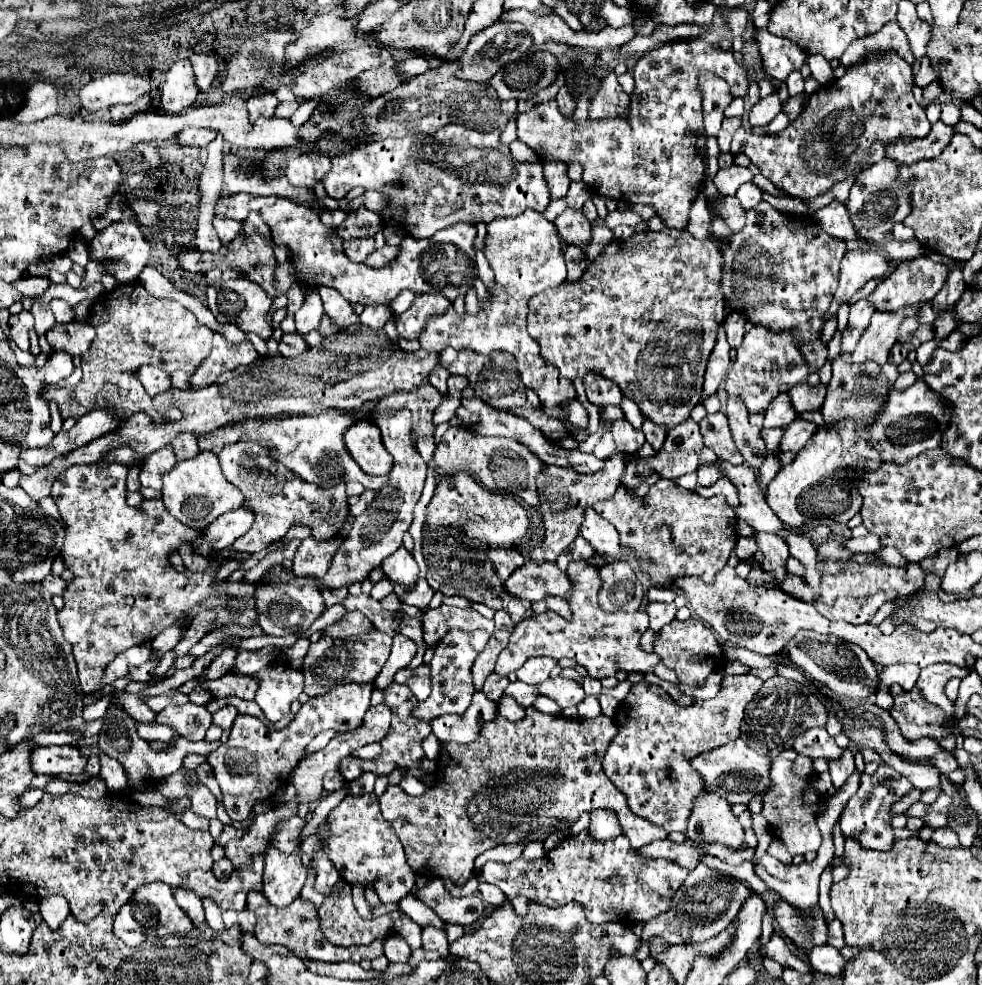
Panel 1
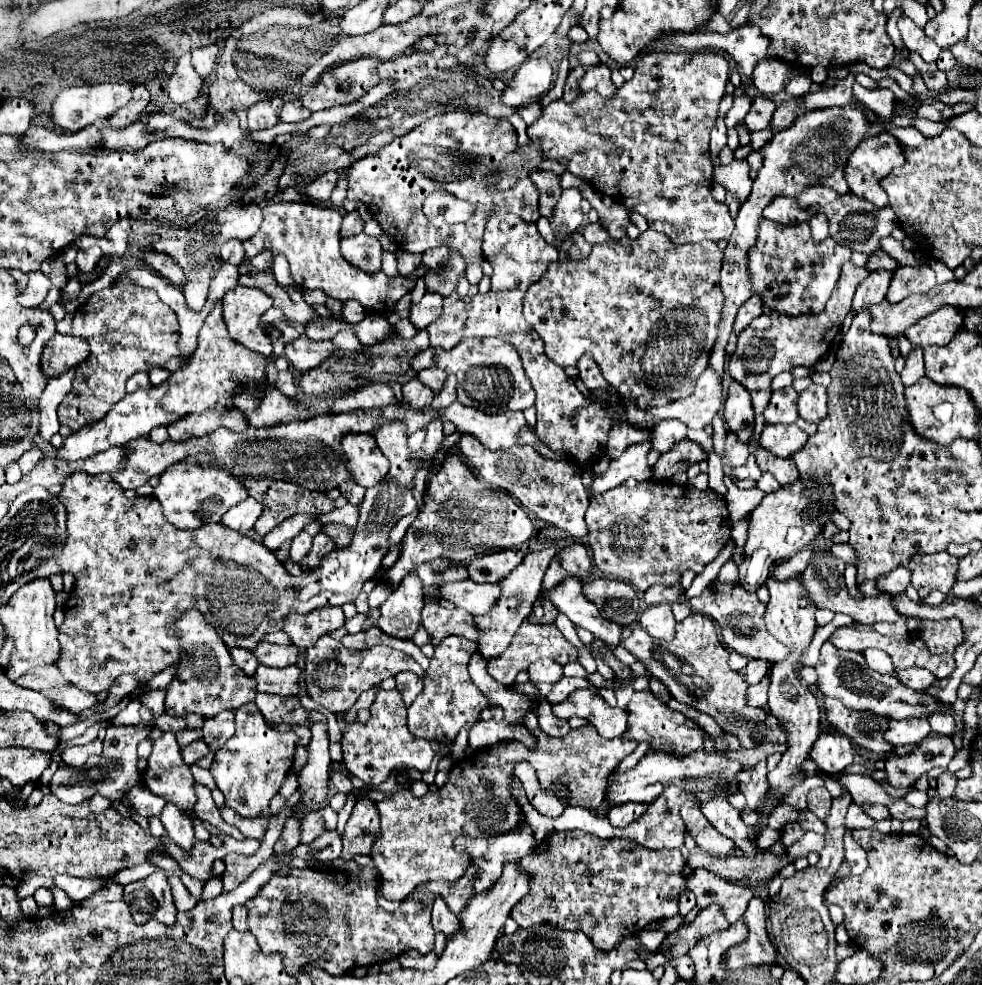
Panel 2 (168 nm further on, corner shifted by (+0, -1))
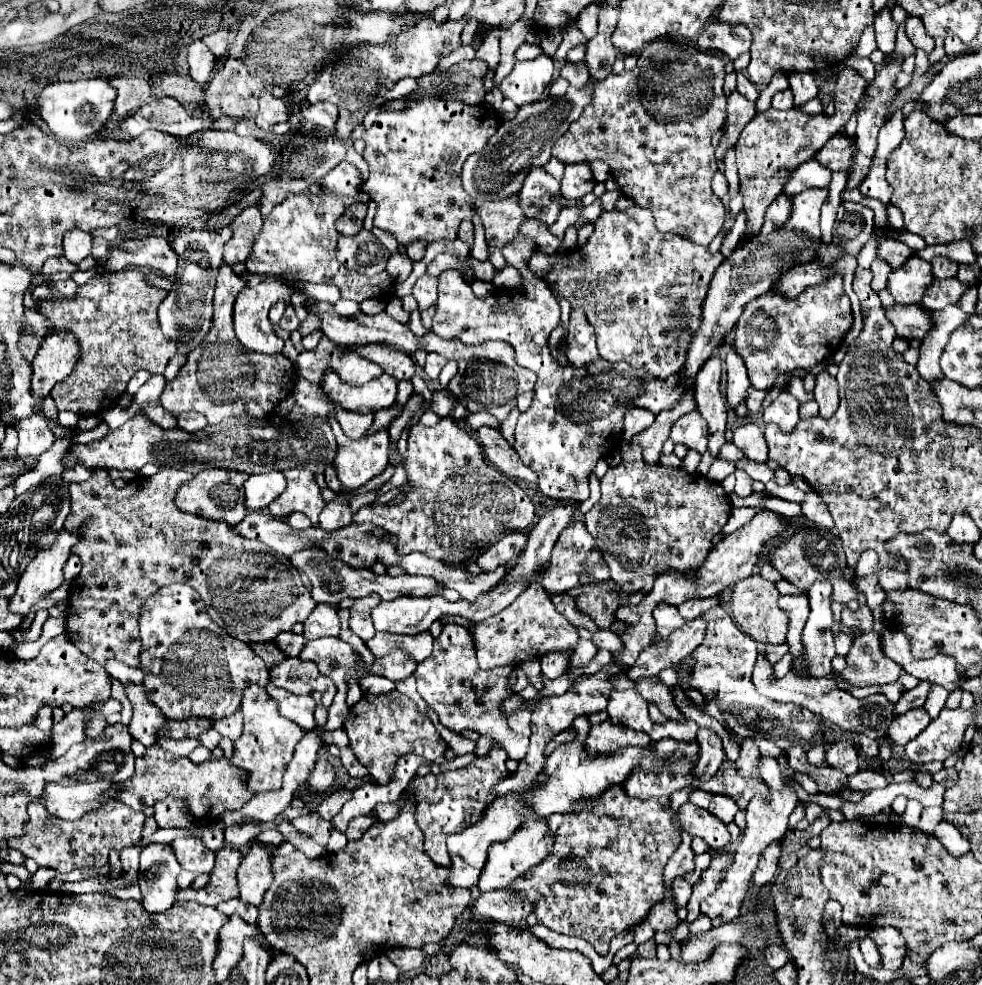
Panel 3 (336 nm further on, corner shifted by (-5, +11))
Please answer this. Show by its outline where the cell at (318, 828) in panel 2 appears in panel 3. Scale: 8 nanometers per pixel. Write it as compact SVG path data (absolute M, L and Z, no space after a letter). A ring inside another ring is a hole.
M333 792L333 794L329 794L321 804L319 804L319 808L317 808L317 812L321 814L321 818L325 818L325 820L331 820L341 808L343 808L343 804L347 802L347 800L351 800L351 792Z

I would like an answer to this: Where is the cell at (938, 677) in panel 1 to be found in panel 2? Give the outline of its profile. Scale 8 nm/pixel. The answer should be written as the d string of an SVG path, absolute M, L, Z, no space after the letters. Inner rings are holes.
M908 668L908 670L896 670L896 678L906 686L916 692L926 692L930 690L932 684L936 684L936 678L928 674L924 668Z

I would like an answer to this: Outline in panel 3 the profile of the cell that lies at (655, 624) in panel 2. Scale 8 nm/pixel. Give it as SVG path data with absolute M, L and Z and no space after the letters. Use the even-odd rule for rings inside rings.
M659 604L653 612L655 620L657 620L657 634L661 634L663 638L669 636L677 626L681 626L685 620L679 616L677 608L669 606L669 604Z

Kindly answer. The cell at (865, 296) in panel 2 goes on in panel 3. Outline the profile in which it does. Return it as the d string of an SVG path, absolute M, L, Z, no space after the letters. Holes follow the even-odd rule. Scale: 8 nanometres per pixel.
M885 240L877 250L877 258L885 260L891 268L905 264L905 260L909 260L913 254L917 254L917 250L909 248L907 244L903 244L899 240Z

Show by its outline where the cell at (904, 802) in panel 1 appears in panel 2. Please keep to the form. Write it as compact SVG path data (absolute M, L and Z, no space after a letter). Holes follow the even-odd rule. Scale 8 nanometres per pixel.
M842 774L840 782L844 782L844 786L848 786L854 802L858 806L872 806L872 804L890 806L896 800L900 800L900 798L886 794L872 778L862 776L862 774Z

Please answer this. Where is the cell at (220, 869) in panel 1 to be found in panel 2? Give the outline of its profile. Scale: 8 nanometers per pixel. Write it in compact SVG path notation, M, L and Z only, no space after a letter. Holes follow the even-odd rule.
M214 876L214 878L210 878L208 882L206 882L206 886L204 886L204 900L208 900L208 898L216 898L218 894L222 892L222 876Z

